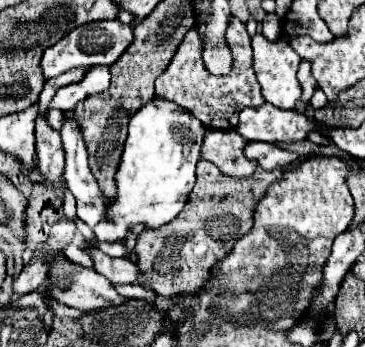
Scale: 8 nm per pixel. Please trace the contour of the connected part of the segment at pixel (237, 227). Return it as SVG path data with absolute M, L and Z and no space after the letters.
M201 159L197 163L195 191L191 191L191 197L179 217L155 231L145 229L145 233L139 233L135 245L137 265L141 269L139 283L151 287L163 299L181 293L197 293L209 279L211 267L221 261L237 243L237 239L241 239L243 233L253 227L251 213L255 205L267 187L279 181L281 175L283 169L265 171L259 167L251 177L235 179L223 175L215 165Z

